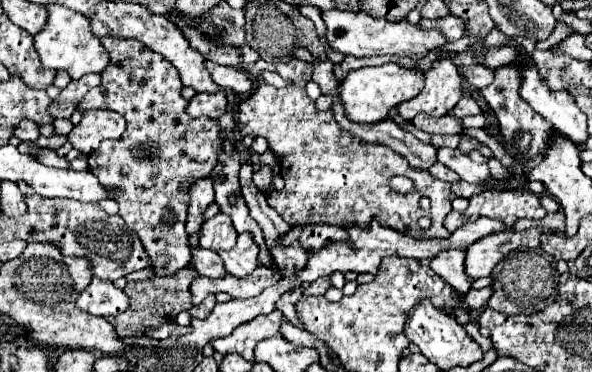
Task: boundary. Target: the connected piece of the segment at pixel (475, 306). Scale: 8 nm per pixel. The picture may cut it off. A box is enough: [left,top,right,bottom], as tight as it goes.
[465,286,493,312]

